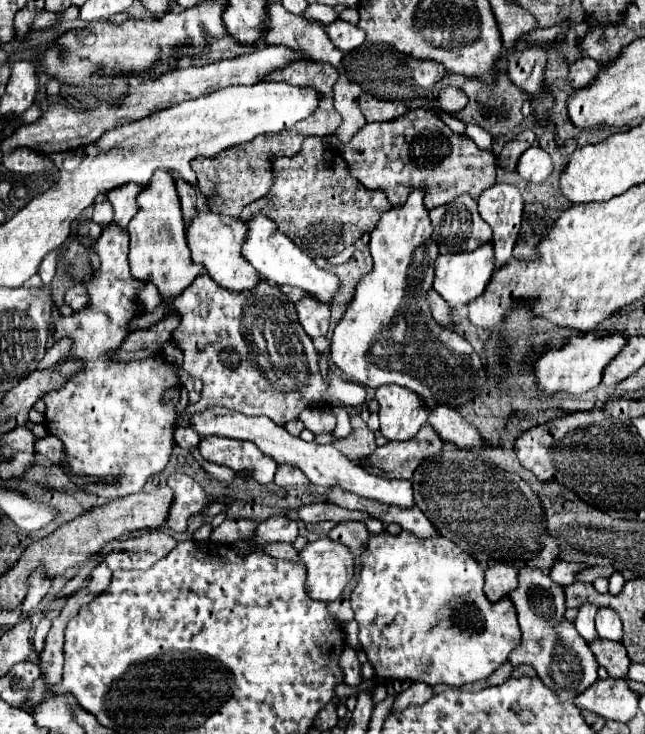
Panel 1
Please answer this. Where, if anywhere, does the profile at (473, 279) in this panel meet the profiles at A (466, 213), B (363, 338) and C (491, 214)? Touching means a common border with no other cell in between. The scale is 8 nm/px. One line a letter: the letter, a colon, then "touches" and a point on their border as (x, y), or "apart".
A: touches (466, 250)
B: touches (433, 270)
C: touches (493, 251)

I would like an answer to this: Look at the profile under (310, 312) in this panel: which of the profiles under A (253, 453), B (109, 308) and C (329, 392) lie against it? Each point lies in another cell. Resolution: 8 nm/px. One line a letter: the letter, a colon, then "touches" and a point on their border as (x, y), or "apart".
A: apart
B: apart
C: touches (301, 323)

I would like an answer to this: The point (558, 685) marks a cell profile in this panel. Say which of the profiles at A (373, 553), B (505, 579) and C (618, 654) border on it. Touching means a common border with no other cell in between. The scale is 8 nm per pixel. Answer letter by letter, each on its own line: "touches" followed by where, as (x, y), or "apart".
A: touches (518, 625)
B: touches (517, 583)
C: touches (592, 653)

